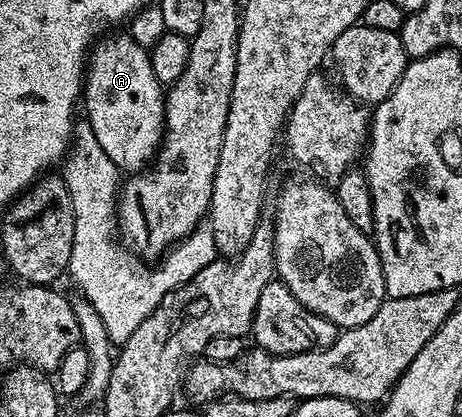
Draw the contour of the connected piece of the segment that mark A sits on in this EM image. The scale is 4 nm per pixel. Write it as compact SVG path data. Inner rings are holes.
M113 34L105 35L103 38L97 39L96 43L90 49L88 63L86 65L86 79L82 89L82 108L88 111L86 123L92 128L95 138L98 138L98 143L106 152L111 162L120 169L124 174L139 174L149 167L156 159L156 153L164 138L164 101L166 99L165 89L160 84L158 78L154 74L154 66L151 65L152 57L142 46L138 46L138 42L134 42L131 35L112 36Z

